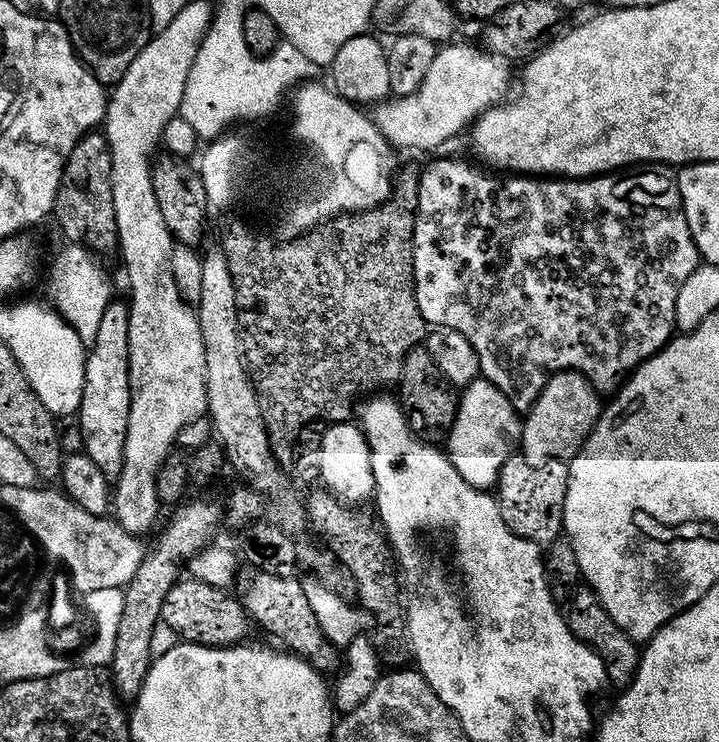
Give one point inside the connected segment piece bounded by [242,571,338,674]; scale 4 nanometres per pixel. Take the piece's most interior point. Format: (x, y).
(277, 605)

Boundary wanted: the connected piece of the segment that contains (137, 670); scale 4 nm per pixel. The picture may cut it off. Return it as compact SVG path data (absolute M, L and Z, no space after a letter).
M188 500L175 505L171 509L172 517L164 524L164 529L156 536L156 541L145 551L142 562L130 578L130 582L123 587L124 601L121 604L121 617L118 618L117 634L110 642L112 648L112 664L110 663L110 675L112 677L112 688L120 697L121 701L135 701L136 695L142 690L146 682L146 674L150 670L154 657L150 650L150 638L154 638L154 626L161 623L160 611L162 610L163 600L166 594L181 579L182 569L188 561L196 556L201 550L209 547L213 543L212 535L216 532L216 527L222 520L222 508L212 500Z

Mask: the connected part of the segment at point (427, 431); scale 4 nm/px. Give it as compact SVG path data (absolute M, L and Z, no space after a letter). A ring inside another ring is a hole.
M417 346L408 351L402 362L398 381L399 388L398 403L413 436L433 446L447 441L448 431L455 422L458 392L454 385L444 377L442 370L434 366L434 358L430 358L427 347Z

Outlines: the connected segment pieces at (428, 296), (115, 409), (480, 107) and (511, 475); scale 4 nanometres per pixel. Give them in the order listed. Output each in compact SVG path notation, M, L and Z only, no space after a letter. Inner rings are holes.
M456 158L440 159L444 160L436 160L420 168L418 202L414 209L416 225L412 235L412 276L416 279L418 310L425 325L458 330L458 334L468 339L470 346L474 346L474 354L478 354L480 376L497 387L518 413L527 413L555 372L580 372L597 392L615 393L643 360L649 360L673 339L677 331L674 301L678 299L678 290L682 290L682 282L686 282L686 278L694 274L696 265L701 263L690 226L686 226L686 214L682 210L675 175L667 176L664 170L632 170L627 174L587 178L545 178L527 174L493 174L475 163L452 160Z
M112 298L103 311L102 322L99 323L98 334L94 344L86 348L84 357L84 393L78 409L78 427L80 440L84 443L83 455L89 456L93 468L102 470L102 474L110 482L114 482L122 474L122 458L124 457L124 441L126 426L130 422L130 378L128 377L128 304L118 298Z
M445 43L437 51L416 92L409 96L393 95L375 105L374 119L378 130L397 149L439 150L442 142L456 140L459 132L464 127L465 131L484 109L501 103L509 95L508 83L514 80L514 72L512 76L508 69L511 68L509 61L476 44L456 43Z
M522 454L508 456L494 488L506 526L514 534L541 546L561 539L567 485L568 465L565 461L548 460L545 464L532 464Z

